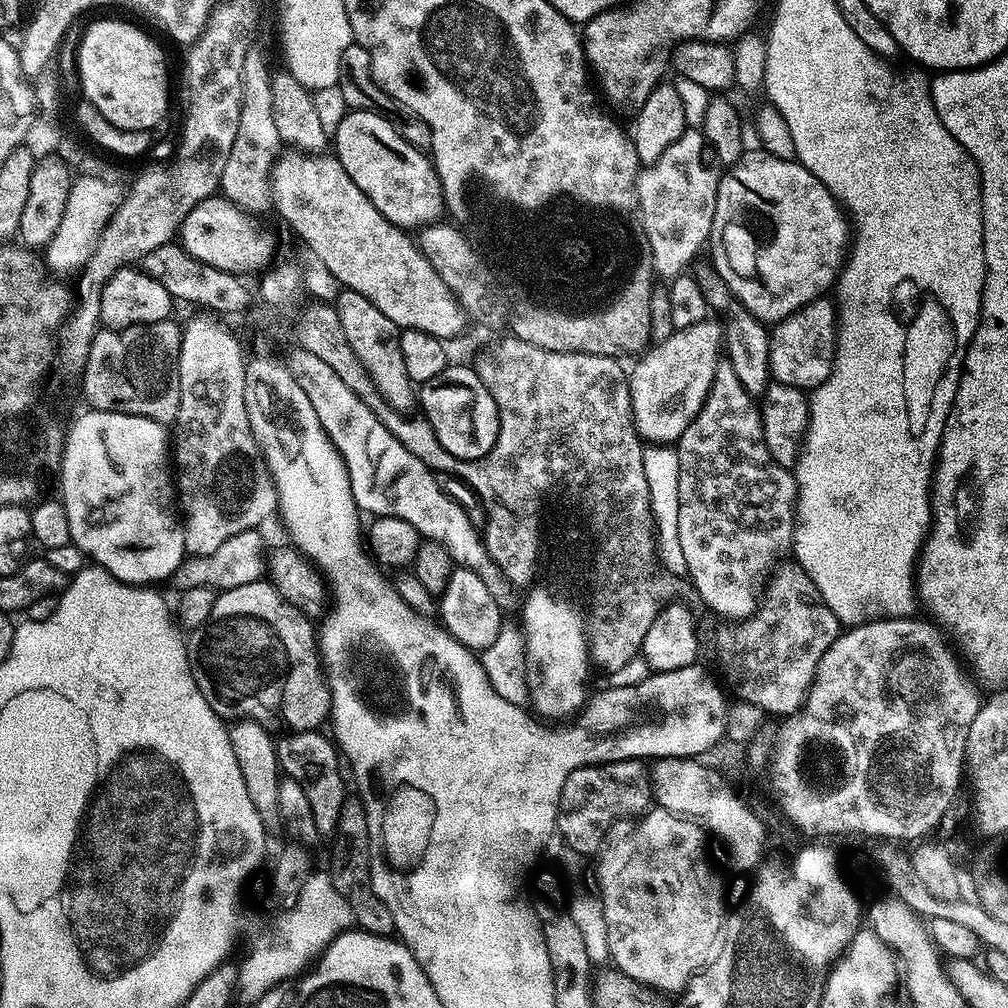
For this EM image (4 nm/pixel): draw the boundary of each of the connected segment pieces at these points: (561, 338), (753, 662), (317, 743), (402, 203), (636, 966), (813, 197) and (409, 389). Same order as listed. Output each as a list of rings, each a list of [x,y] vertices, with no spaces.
[[[637,263],[624,286],[624,291],[604,309],[586,316],[574,316],[555,310],[536,310],[516,324],[515,339],[530,342],[551,352],[581,352],[625,358],[631,352],[640,354],[649,347],[651,336],[651,294],[654,287],[654,269],[651,263]]]
[[[777,563],[767,577],[762,599],[752,615],[739,622],[721,623],[723,625],[716,632],[716,656],[724,667],[724,676],[729,684],[727,687],[732,687],[743,703],[758,706],[764,714],[773,712],[779,718],[793,716],[804,704],[822,654],[830,650],[842,631],[840,619],[818,594],[818,586],[810,582],[810,574],[806,574],[798,563],[783,563]]]
[[[323,731],[315,732],[294,732],[284,734],[280,741],[276,744],[276,752],[274,751],[274,759],[283,775],[289,780],[298,782],[298,786],[302,786],[306,798],[310,802],[310,810],[314,814],[314,826],[317,833],[321,837],[331,837],[337,831],[339,826],[339,818],[343,812],[346,803],[346,795],[344,796],[344,788],[346,781],[338,774],[338,749],[327,735],[323,736]]]
[[[350,110],[342,118],[342,122],[338,122],[334,144],[335,140],[334,155],[342,162],[342,170],[346,170],[350,178],[354,178],[354,186],[358,186],[358,190],[362,190],[362,194],[366,194],[366,198],[374,202],[377,210],[390,223],[405,230],[419,230],[437,223],[445,215],[446,193],[440,186],[440,178],[431,159],[421,149],[410,146],[410,142],[406,142],[406,138],[402,138],[402,134],[398,134],[398,130],[394,130],[390,122],[386,122],[386,118],[378,118],[378,114]]]
[[[659,806],[648,808],[639,820],[644,823],[644,828],[640,828],[640,836],[636,836],[636,856],[632,856],[632,864],[624,868],[620,880],[612,880],[612,884],[604,880],[604,888],[598,892],[602,910],[608,908],[606,938],[610,938],[610,960],[616,963],[613,965],[622,975],[629,976],[637,984],[661,993],[680,994],[713,955],[721,939],[724,888],[708,865],[708,856],[704,853],[706,832],[697,821]]]
[[[763,150],[755,151],[745,151],[720,177],[710,237],[710,263],[726,286],[730,286],[736,300],[746,306],[754,318],[772,326],[811,300],[821,299],[827,293],[824,291],[835,285],[850,244],[850,224],[830,190],[822,186],[810,170],[796,160],[783,160]]]
[[[344,288],[341,296],[334,300],[334,307],[340,316],[342,330],[346,330],[346,342],[350,342],[350,350],[358,358],[372,379],[378,394],[397,412],[407,413],[411,404],[418,400],[418,392],[412,379],[406,374],[406,362],[402,362],[402,346],[400,345],[401,329],[396,327],[370,298],[362,298],[354,290]]]

